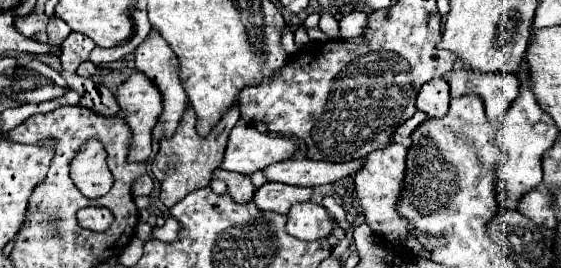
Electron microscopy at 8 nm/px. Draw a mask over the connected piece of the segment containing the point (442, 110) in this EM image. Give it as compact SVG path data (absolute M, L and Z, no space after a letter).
M442 77L432 79L424 89L420 89L416 99L416 109L424 111L428 117L444 117L448 113L448 83Z

